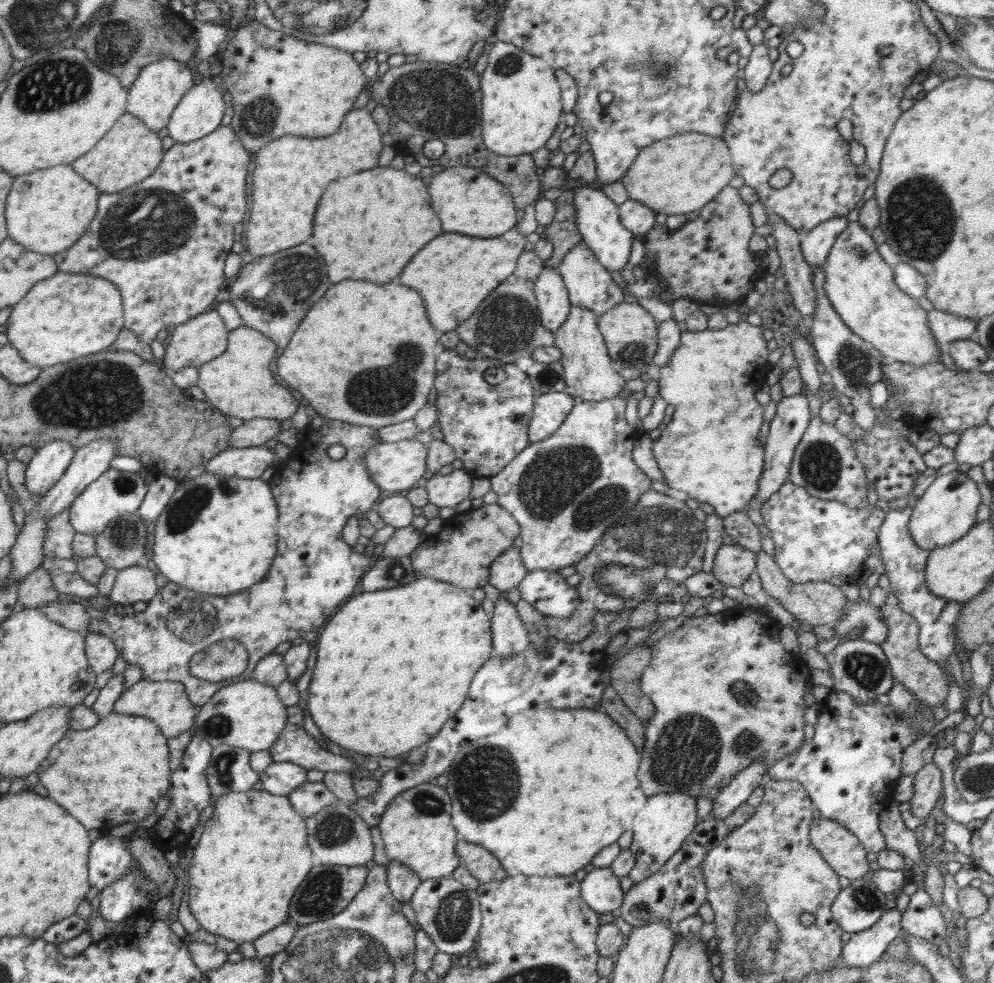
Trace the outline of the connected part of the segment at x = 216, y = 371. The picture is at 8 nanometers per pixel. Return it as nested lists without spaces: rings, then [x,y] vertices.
[[[239,326],[229,332],[227,349],[198,367],[198,386],[205,393],[205,400],[222,415],[243,421],[268,418],[282,422],[291,419],[300,404],[286,387],[276,383],[271,369],[274,358],[276,343],[270,337],[247,326]]]

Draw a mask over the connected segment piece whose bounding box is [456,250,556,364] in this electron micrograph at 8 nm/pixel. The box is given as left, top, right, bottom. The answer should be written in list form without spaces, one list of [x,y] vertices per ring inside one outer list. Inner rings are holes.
[[[533,250],[522,252],[515,272],[486,297],[472,318],[456,327],[460,341],[474,348],[480,358],[516,364],[520,358],[530,358],[532,350],[556,344],[555,333],[540,322],[534,290],[534,282],[544,268],[543,262]]]

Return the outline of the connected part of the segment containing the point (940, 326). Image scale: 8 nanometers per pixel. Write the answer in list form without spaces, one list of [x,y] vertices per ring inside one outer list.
[[[932,309],[928,313],[928,326],[936,337],[936,343],[940,347],[940,363],[960,372],[962,367],[956,365],[956,361],[945,353],[948,344],[956,339],[968,339],[976,330],[978,320],[972,317],[960,317],[952,313],[946,313],[940,309]]]

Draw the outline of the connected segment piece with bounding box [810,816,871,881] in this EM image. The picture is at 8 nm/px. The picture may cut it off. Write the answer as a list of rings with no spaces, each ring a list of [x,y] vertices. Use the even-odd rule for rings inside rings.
[[[814,818],[810,828],[812,846],[838,873],[851,881],[862,878],[871,868],[868,866],[864,845],[846,827],[829,818]]]

